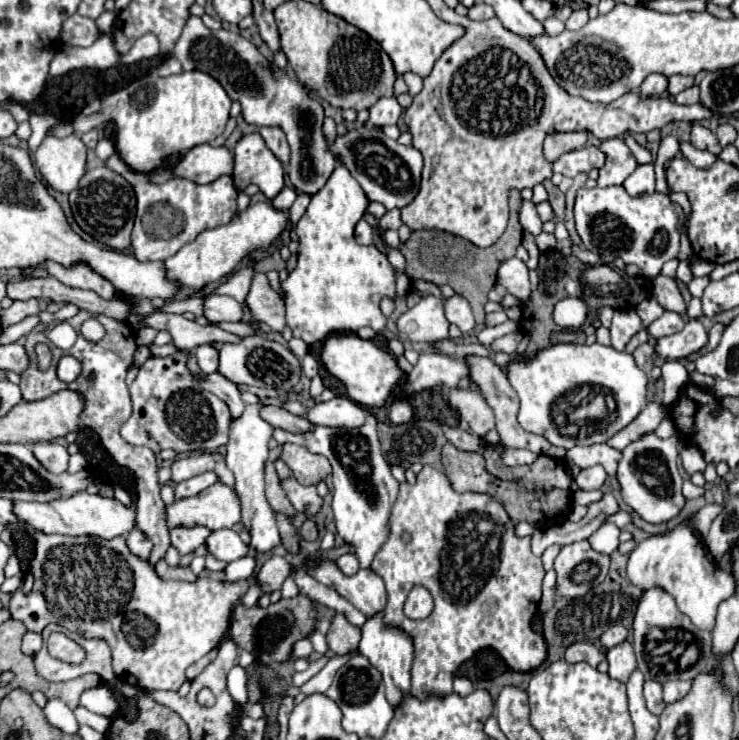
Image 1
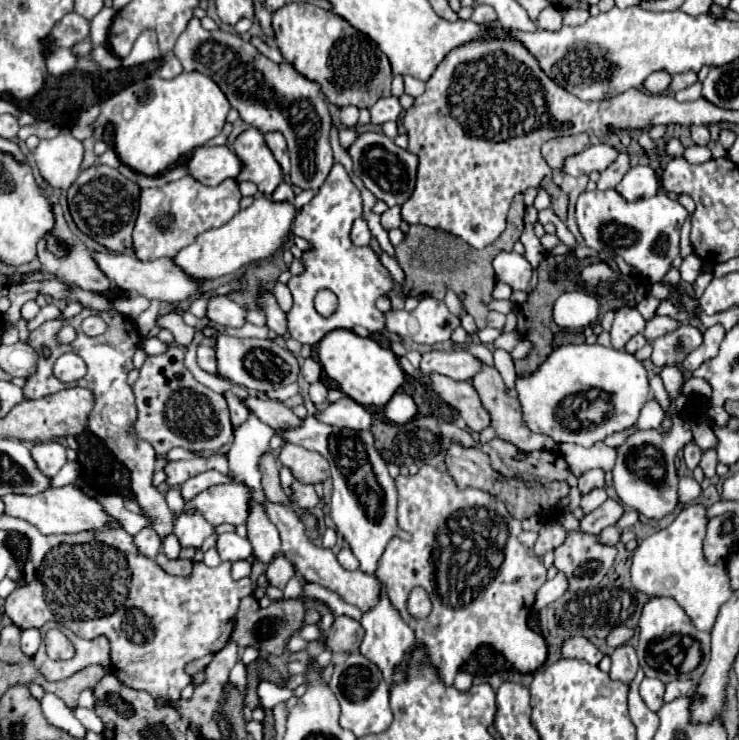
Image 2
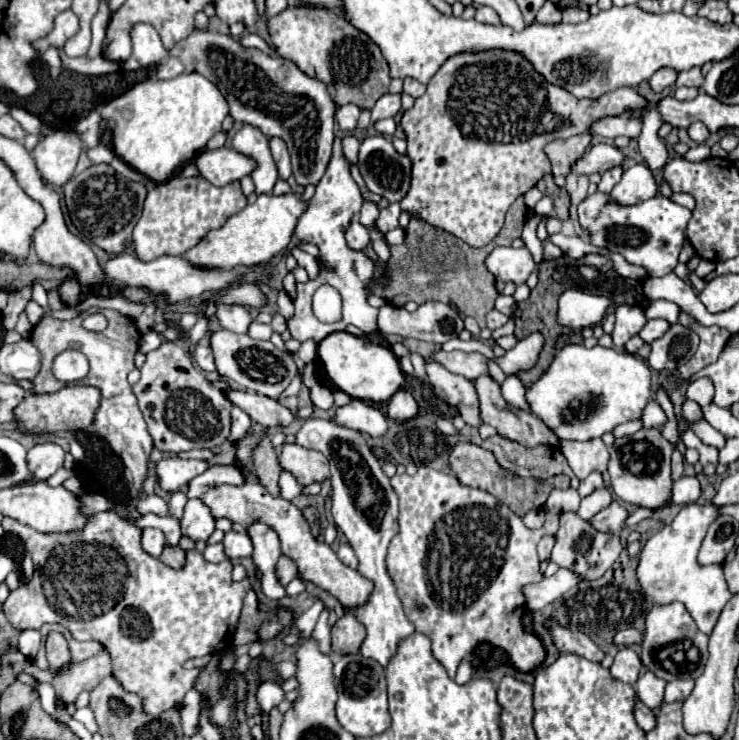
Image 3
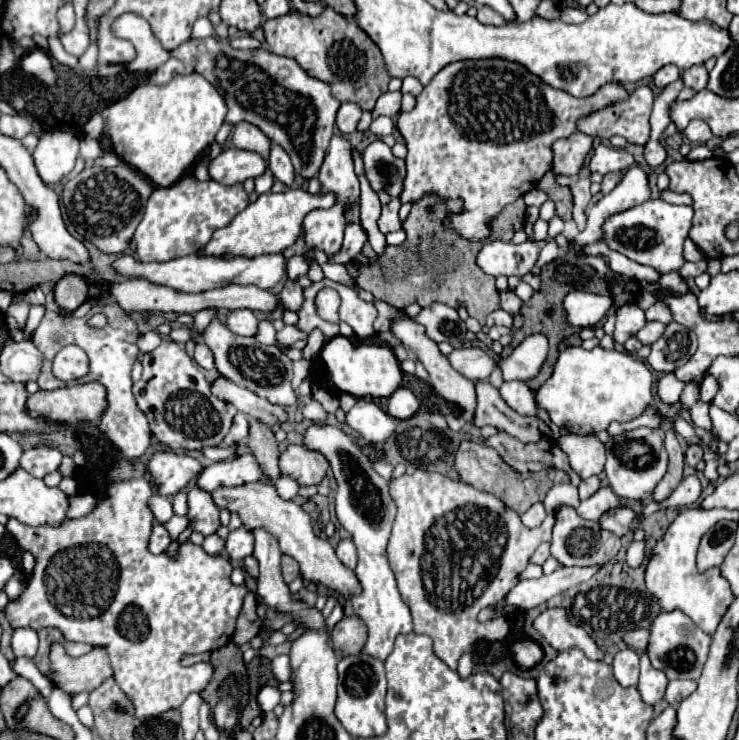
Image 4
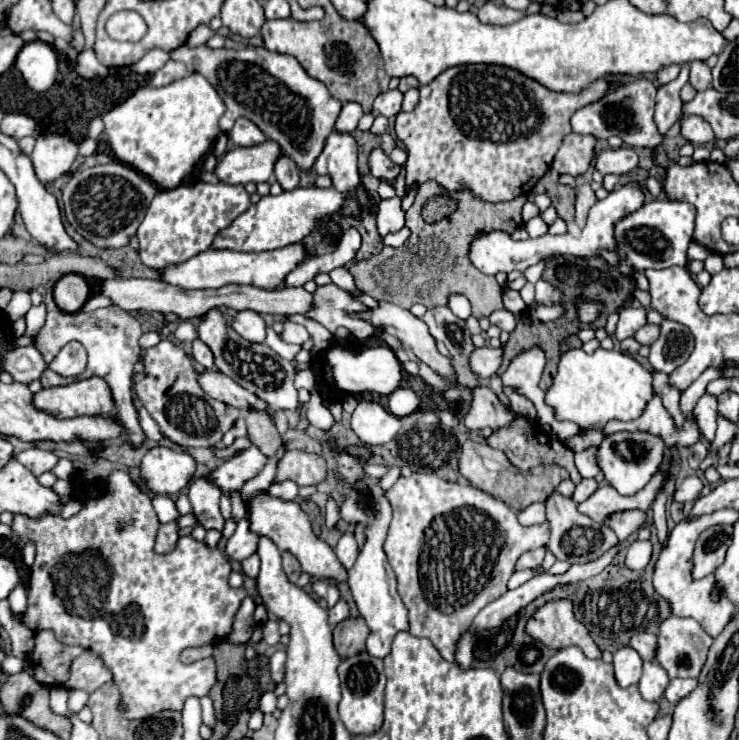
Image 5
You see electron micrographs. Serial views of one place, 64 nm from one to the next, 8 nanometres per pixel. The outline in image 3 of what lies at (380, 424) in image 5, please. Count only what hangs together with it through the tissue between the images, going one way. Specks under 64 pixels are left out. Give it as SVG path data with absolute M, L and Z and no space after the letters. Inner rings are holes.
M352 400L350 404L338 406L334 410L334 424L346 426L370 436L382 436L388 428L388 418L376 406L370 406L362 400Z

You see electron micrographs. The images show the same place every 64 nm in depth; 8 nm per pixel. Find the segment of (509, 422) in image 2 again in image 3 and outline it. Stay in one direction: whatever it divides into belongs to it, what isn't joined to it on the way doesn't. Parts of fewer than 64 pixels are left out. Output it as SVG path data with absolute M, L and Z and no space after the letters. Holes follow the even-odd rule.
M484 374L478 378L478 398L480 398L480 412L484 416L484 422L494 426L500 436L514 440L526 448L558 446L560 444L560 440L552 432L548 432L548 428L544 428L544 424L540 424L540 420L536 420L536 416L532 416L530 412L520 410L520 408L510 408L510 404L502 398L500 384L490 374Z

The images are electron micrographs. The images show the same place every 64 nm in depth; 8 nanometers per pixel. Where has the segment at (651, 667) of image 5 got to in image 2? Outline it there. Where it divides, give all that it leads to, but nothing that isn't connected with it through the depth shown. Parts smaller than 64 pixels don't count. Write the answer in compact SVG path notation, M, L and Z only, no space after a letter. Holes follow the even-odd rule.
M644 678L640 684L640 696L646 702L646 706L652 712L658 712L662 708L662 696L664 696L664 684L656 678Z

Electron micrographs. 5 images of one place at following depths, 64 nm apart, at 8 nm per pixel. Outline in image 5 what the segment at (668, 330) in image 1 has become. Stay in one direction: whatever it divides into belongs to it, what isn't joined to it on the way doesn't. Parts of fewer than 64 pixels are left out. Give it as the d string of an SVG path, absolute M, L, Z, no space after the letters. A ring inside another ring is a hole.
M646 324L644 328L640 328L636 334L634 334L634 338L640 342L640 344L652 344L652 342L656 342L656 338L660 336L660 326L658 324Z

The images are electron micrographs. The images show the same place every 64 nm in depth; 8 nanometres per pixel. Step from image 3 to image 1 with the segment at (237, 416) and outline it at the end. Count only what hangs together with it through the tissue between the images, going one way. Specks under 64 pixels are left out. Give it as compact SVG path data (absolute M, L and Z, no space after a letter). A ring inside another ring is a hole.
M218 372L206 374L204 378L200 378L198 374L192 374L192 378L194 378L194 382L196 382L202 390L212 392L212 394L216 394L220 400L224 400L224 402L228 404L230 412L232 412L232 418L240 416L240 412L244 410L244 402L242 402L242 398L240 398L240 392L238 392L238 388L236 388L234 382L226 380L226 378L224 378L222 374L218 374Z

